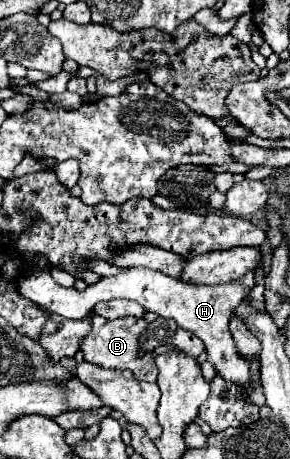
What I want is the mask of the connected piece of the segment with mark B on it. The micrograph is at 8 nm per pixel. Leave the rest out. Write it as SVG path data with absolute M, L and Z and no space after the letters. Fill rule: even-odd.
M93 316L93 332L83 340L81 352L85 354L85 360L91 364L97 364L101 368L119 368L119 370L131 370L139 380L155 382L157 380L157 366L153 350L141 354L139 338L147 332L149 322L143 318L117 318L107 320L101 316Z

